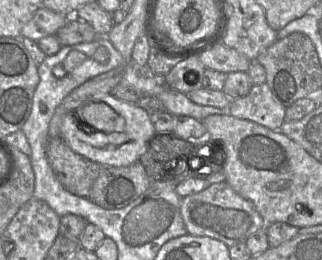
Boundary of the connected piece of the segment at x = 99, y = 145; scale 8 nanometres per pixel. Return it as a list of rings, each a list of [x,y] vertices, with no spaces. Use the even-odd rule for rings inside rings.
[[[110,93],[94,94],[84,100],[76,100],[72,103],[72,110],[64,114],[60,137],[76,153],[87,157],[88,159],[100,163],[104,166],[123,167],[135,164],[139,156],[147,146],[148,142],[155,135],[156,130],[150,121],[150,114],[141,107],[120,100]],[[103,102],[112,107],[125,120],[125,128],[121,132],[87,134],[81,129],[82,118],[78,116],[78,107],[83,107],[89,103]]]

